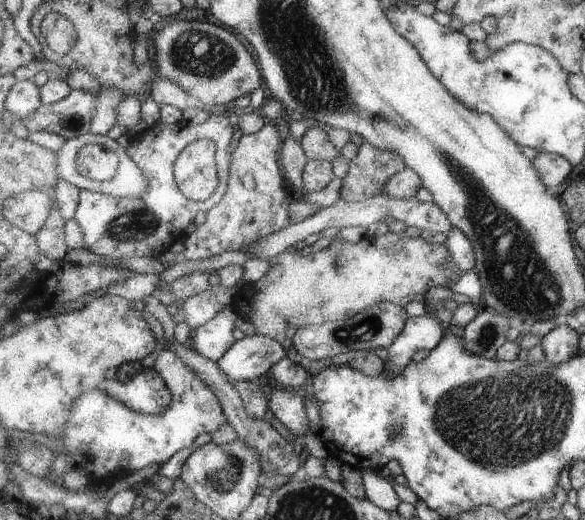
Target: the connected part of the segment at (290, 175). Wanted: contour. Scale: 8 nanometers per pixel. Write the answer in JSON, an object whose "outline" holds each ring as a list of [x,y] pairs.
{"outline":[[[291,135],[284,137],[283,147],[281,151],[282,167],[284,168],[285,178],[290,181],[303,196],[306,193],[303,176],[305,173],[306,165],[308,164],[308,157],[304,152],[301,141],[294,139]]]}

